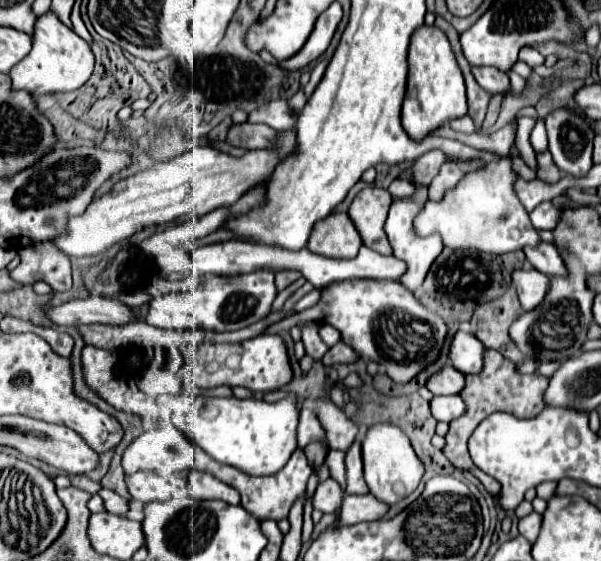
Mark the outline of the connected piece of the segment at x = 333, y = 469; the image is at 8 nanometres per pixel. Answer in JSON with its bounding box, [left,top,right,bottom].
[326,450,346,491]

